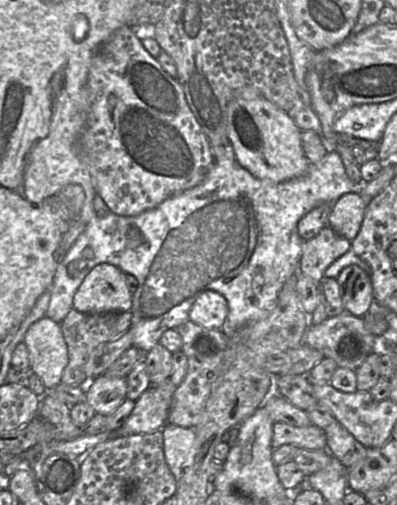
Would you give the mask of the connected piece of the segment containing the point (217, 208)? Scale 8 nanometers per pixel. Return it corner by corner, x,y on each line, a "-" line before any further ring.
328,152
321,161
314,164
309,164
308,170
305,174
283,182
259,179
238,164
236,160
224,161
220,163
214,162
208,175
200,184
167,198
157,207
151,210
131,217
119,216
112,212
110,212
107,216
101,217
95,213
84,231
77,237
58,265
53,284
50,287
51,298
45,313
45,317
61,324
66,315
72,310
74,295
87,274
96,265
107,263
120,268
125,274
135,276
138,280
137,290
132,297
132,307
130,310
132,314
132,321
129,329
131,329
132,334
132,346
136,346
143,353
146,354
152,350
152,348
159,343
162,334
166,330
176,329
181,324
186,322
189,319
189,312
195,300
207,290
213,290
220,293
227,301
229,312
221,330
229,338
229,336
231,336
236,330
248,322
266,318
275,307
279,293
285,282
293,275
296,275
302,256
303,244
305,242
298,234
297,225
299,220
323,203
335,203
346,193
360,194
362,187
363,183
355,182
347,175
341,157
337,152

